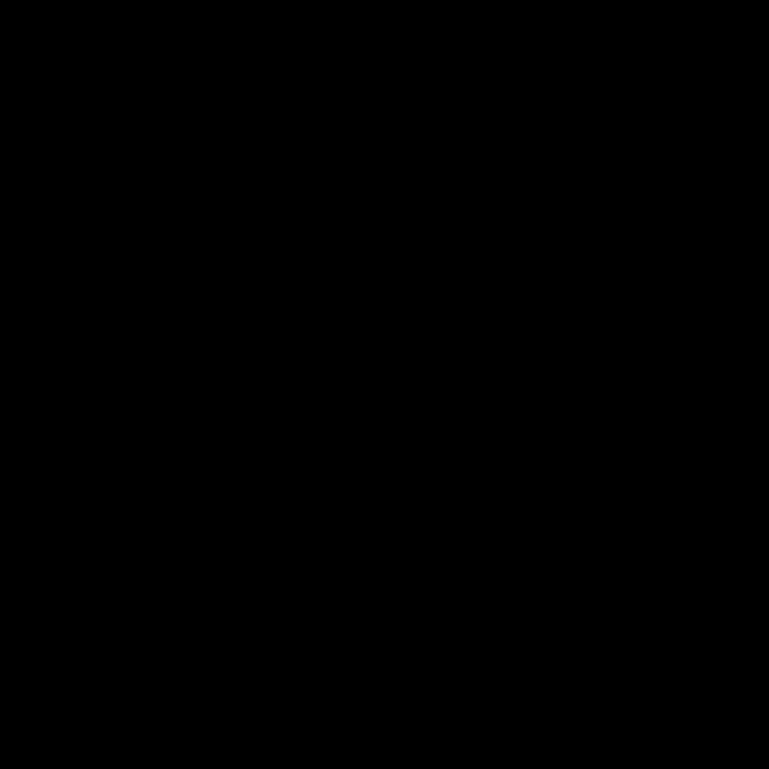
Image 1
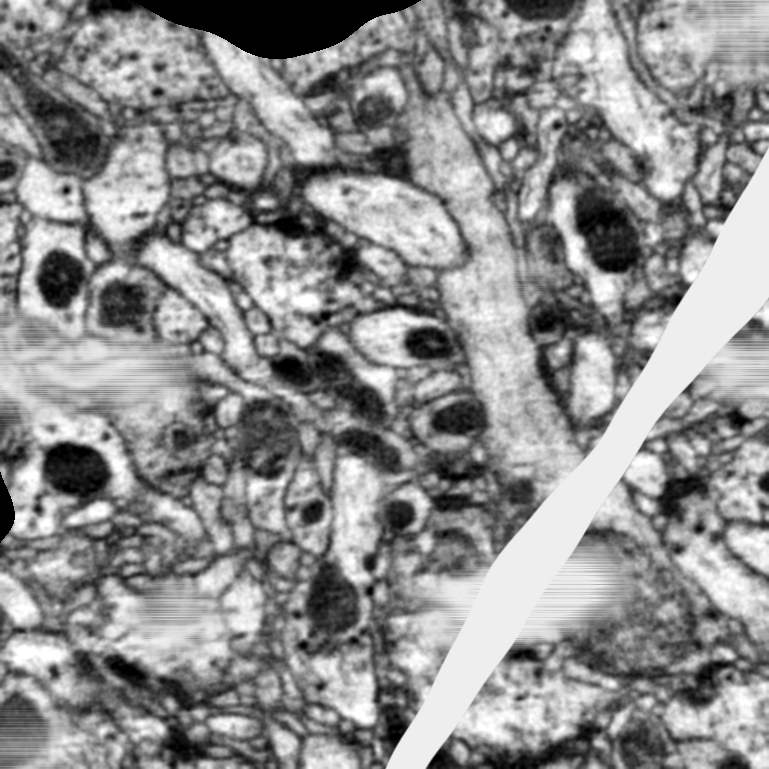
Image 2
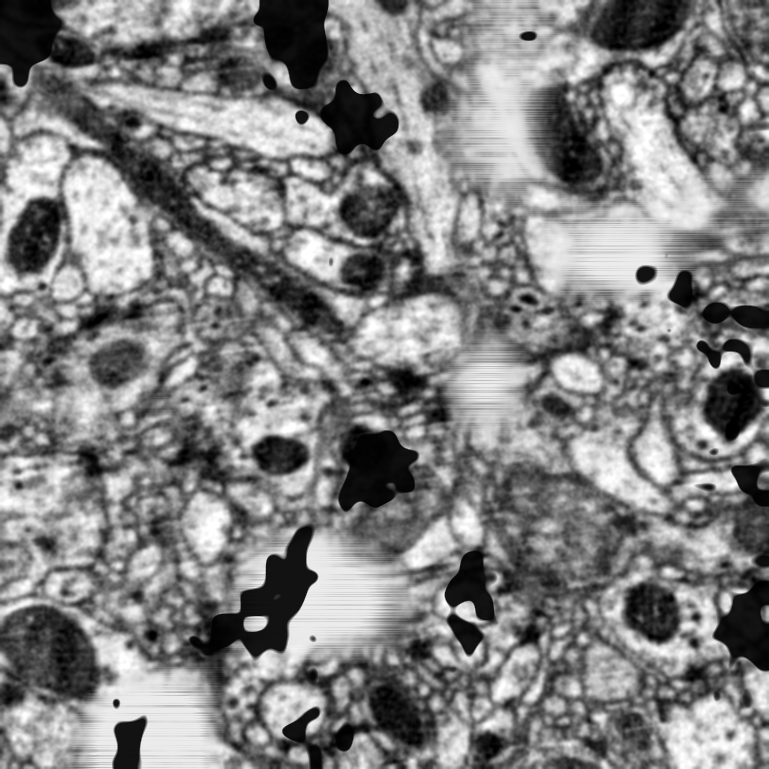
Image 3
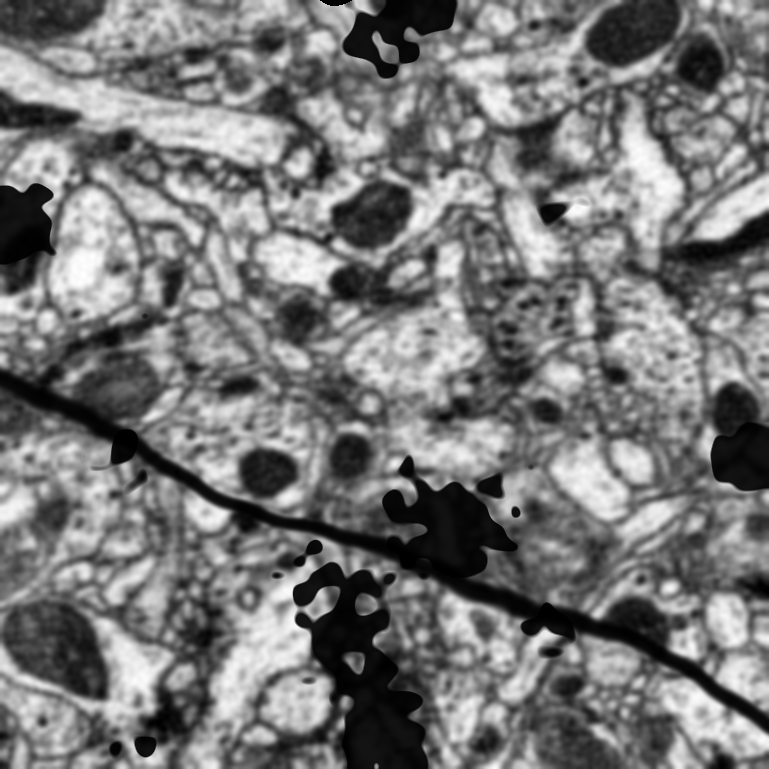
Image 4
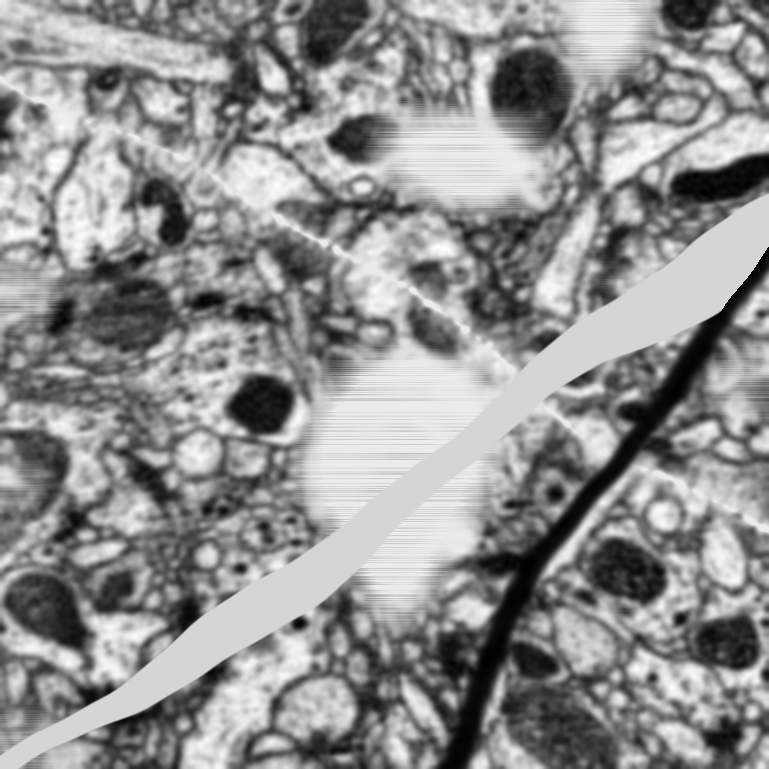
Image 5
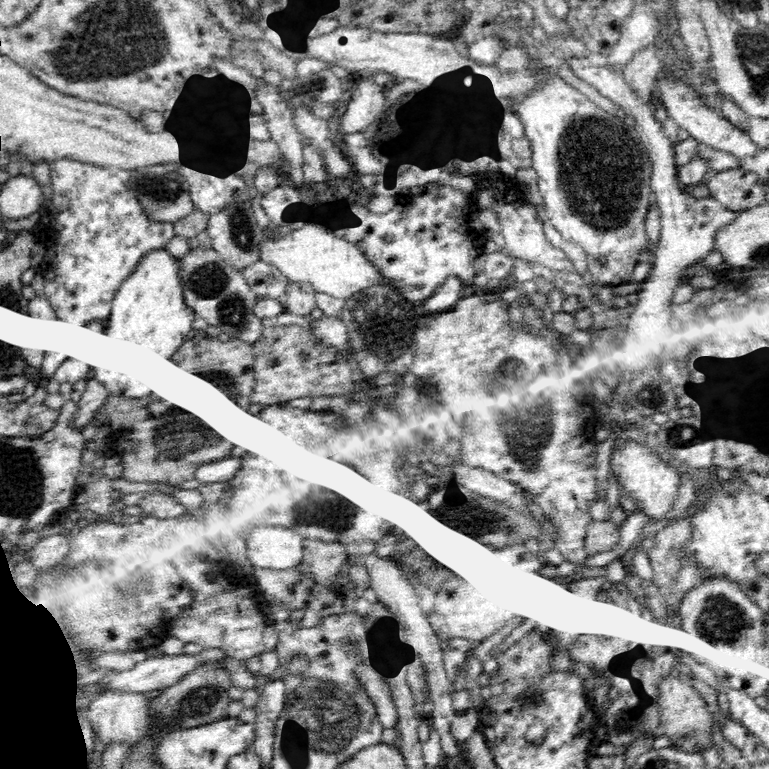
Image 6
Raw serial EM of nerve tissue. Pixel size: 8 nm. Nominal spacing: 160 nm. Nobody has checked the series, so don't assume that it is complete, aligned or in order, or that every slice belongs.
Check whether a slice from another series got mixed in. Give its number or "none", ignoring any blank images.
none

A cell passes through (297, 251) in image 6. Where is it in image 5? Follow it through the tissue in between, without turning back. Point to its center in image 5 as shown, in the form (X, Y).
(259, 174)

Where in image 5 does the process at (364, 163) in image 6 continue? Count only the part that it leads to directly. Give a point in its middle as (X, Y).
(360, 122)

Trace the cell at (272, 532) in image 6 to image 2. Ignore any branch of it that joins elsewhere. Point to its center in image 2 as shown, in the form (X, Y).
(245, 603)

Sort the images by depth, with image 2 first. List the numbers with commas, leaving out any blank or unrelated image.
2, 3, 4, 5, 6

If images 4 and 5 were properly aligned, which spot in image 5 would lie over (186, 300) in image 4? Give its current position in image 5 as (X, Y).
(191, 226)

